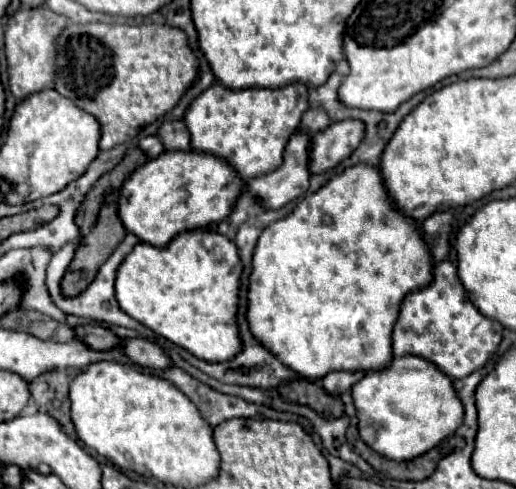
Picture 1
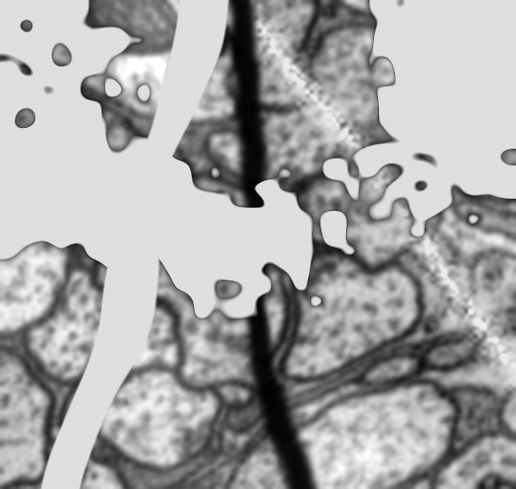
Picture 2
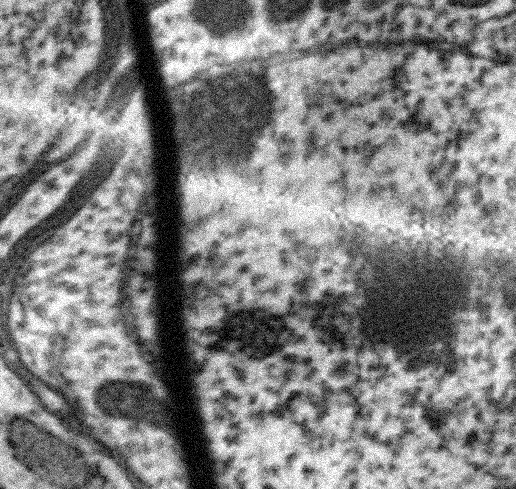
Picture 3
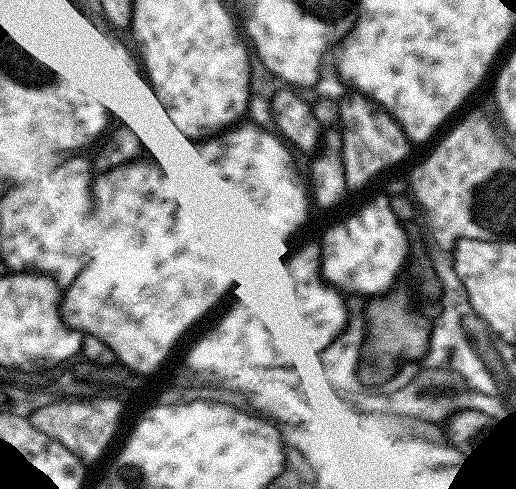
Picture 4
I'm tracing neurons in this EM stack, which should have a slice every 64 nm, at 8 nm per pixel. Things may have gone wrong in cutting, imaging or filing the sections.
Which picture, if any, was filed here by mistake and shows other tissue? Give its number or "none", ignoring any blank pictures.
3

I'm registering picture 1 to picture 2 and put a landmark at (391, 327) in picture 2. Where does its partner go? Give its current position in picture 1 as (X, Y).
(138, 307)

